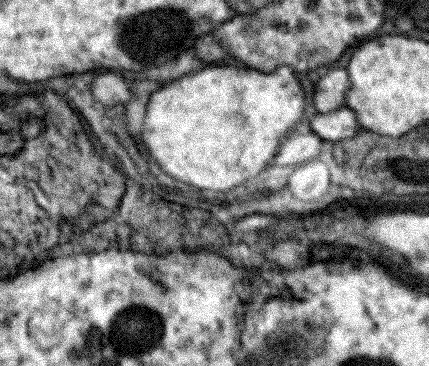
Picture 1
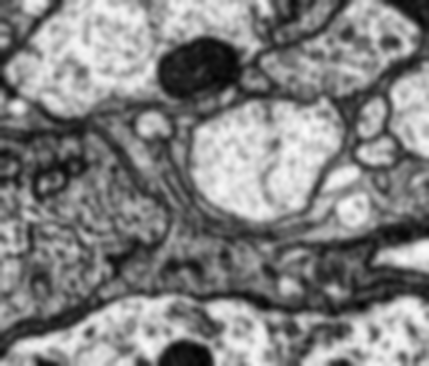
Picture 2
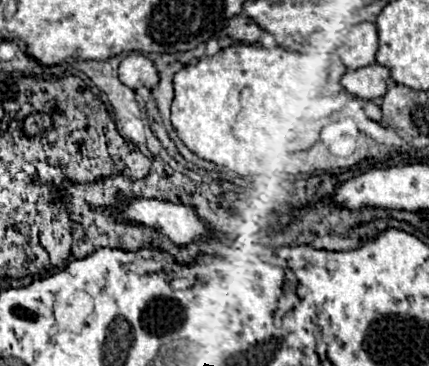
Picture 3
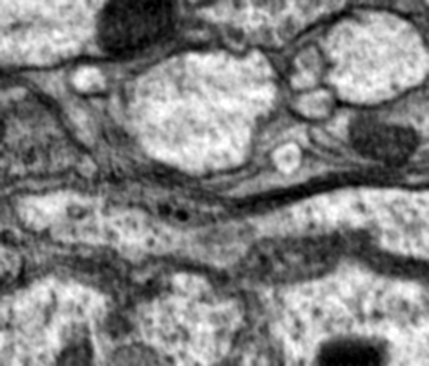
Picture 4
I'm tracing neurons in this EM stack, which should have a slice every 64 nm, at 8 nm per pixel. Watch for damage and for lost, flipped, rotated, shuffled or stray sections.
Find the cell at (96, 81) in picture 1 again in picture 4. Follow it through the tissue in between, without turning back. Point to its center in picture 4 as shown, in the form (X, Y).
(87, 78)

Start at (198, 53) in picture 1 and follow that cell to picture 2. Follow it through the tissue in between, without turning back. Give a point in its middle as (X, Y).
(253, 81)

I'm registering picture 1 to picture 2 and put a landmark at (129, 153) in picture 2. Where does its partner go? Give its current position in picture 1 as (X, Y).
(89, 116)

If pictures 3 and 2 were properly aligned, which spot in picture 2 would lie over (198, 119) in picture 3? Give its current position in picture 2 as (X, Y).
(218, 171)

